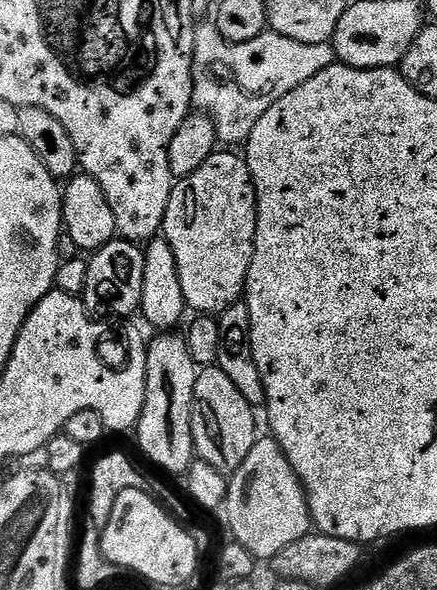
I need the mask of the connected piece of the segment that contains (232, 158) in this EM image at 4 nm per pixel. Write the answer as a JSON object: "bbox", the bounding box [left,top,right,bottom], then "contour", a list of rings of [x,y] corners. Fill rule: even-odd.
{"bbox":[162,150,258,314],"contour":[[[215,150],[200,170],[181,177],[162,223],[164,238],[176,254],[184,298],[198,314],[220,314],[239,303],[246,291],[256,242],[258,195],[250,167],[234,152]]]}

